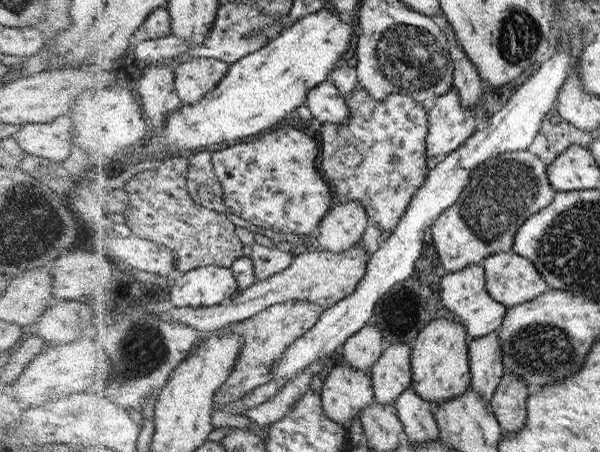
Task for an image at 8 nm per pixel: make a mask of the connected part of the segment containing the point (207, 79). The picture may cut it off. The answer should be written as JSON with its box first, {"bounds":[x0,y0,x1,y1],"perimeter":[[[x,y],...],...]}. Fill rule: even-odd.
{"bounds":[176,57,232,105],"perimeter":[[[198,57],[177,66],[176,84],[185,105],[199,103],[222,84],[232,64],[217,58]]]}

